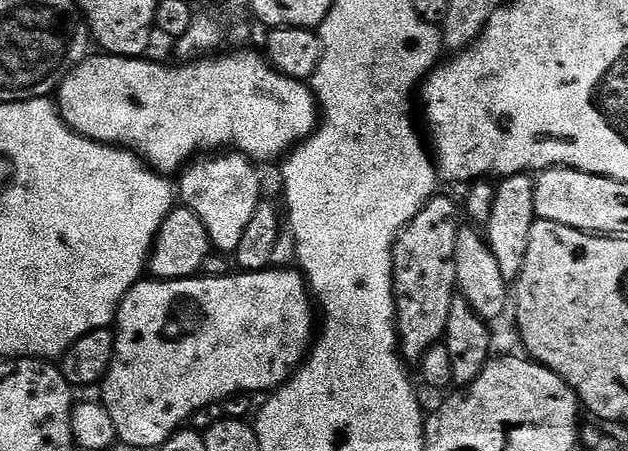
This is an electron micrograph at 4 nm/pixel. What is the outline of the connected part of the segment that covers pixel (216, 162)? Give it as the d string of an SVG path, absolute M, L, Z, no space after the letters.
M220 153L215 157L204 157L193 162L183 168L179 176L179 202L194 213L198 213L217 252L236 252L238 244L242 241L242 233L246 233L246 225L249 225L250 219L262 204L260 175L256 170L257 164L247 155Z

